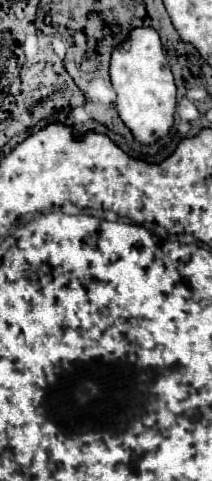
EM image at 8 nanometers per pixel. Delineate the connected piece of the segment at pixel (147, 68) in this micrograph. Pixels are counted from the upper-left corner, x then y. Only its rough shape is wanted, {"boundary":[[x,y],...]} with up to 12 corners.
{"boundary":[[154,28],[116,46],[118,116],[140,144],[170,132],[176,84]]}

